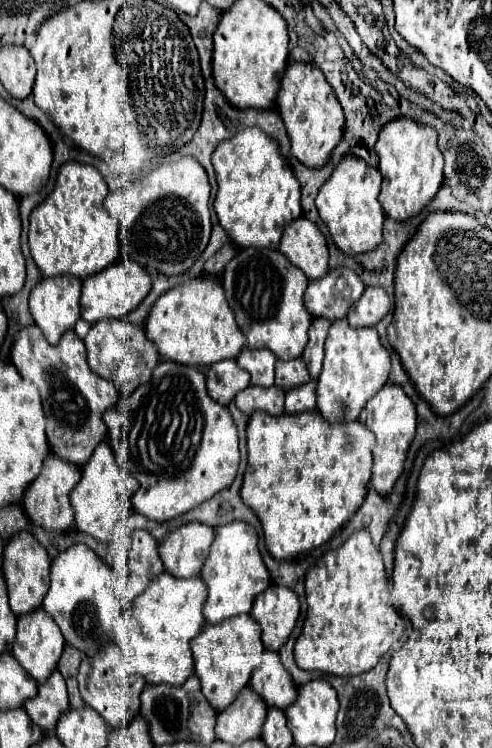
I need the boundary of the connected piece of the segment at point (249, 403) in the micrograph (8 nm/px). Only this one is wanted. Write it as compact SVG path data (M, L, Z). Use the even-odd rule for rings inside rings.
M247 387L235 397L235 405L245 415L251 415L253 411L267 411L269 415L281 415L283 413L283 401L285 393L279 387Z

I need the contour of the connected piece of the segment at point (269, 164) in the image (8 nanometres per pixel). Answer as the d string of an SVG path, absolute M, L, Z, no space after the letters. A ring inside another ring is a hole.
M247 127L237 137L223 141L213 153L213 165L217 171L217 195L213 201L215 213L227 235L241 247L273 247L277 249L285 225L303 215L301 209L301 187L293 177L291 169L285 169L285 159L279 153L279 145L267 137L259 127Z

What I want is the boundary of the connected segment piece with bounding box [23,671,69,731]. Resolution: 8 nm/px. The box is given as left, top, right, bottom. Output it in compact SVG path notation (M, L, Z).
M53 671L51 677L39 685L39 693L25 701L23 707L35 725L39 725L43 731L53 731L61 713L69 709L67 685L61 673Z

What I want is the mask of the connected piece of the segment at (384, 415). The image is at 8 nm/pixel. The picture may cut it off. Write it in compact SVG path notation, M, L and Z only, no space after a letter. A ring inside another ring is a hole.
M387 383L375 397L369 399L365 413L367 413L365 425L377 439L371 487L377 489L377 493L381 493L381 497L385 497L385 493L389 493L389 489L393 489L395 481L403 475L407 451L409 451L411 441L417 431L417 411L415 411L413 401L405 395L405 391L401 387Z

